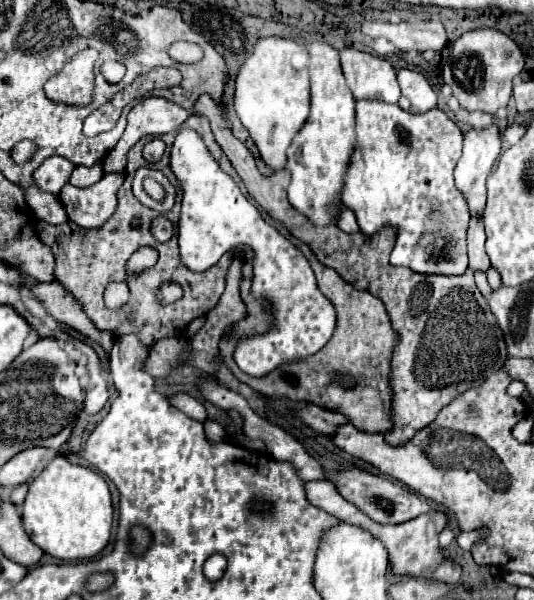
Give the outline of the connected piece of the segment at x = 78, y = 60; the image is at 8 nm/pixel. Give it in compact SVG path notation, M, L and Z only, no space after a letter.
M86 49L72 57L62 73L52 77L44 85L48 99L66 105L86 105L94 95L94 63L98 59L96 49Z

